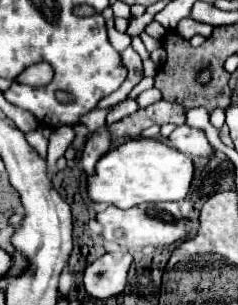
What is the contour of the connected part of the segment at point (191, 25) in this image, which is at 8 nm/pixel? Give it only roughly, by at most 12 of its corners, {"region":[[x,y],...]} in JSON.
{"region":[[184,18],[178,31],[184,39],[208,37],[214,27]]}

